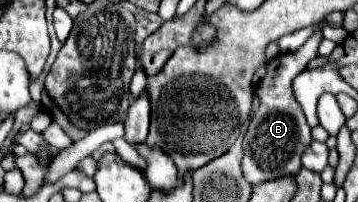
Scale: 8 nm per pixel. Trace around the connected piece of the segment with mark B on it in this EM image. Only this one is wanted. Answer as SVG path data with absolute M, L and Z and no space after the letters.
M318 30L296 52L280 54L274 60L270 60L266 78L256 86L256 96L260 98L260 106L254 112L250 126L244 134L244 160L242 160L244 178L250 184L266 182L270 178L280 178L286 174L296 176L300 170L300 156L304 148L312 142L312 136L310 136L310 126L306 124L306 118L302 114L302 108L298 106L298 102L294 102L294 94L290 86L292 80L306 68L306 64L318 56L320 40L322 40L322 32Z

